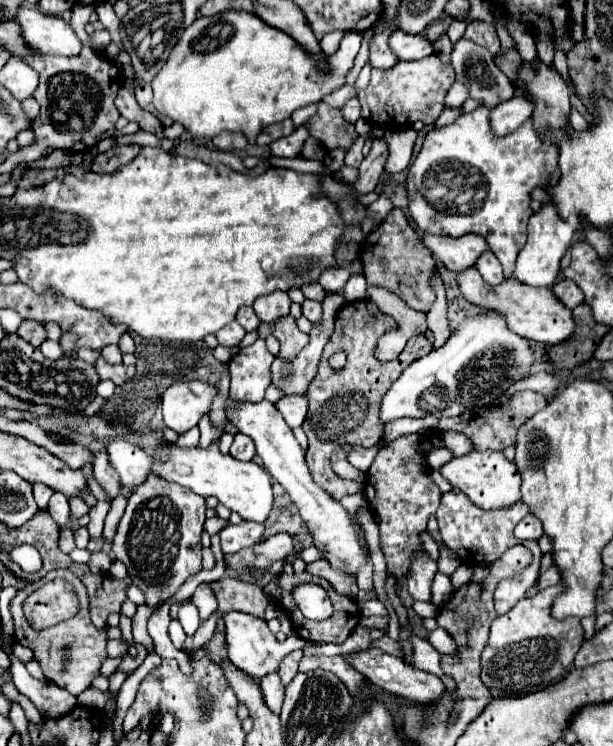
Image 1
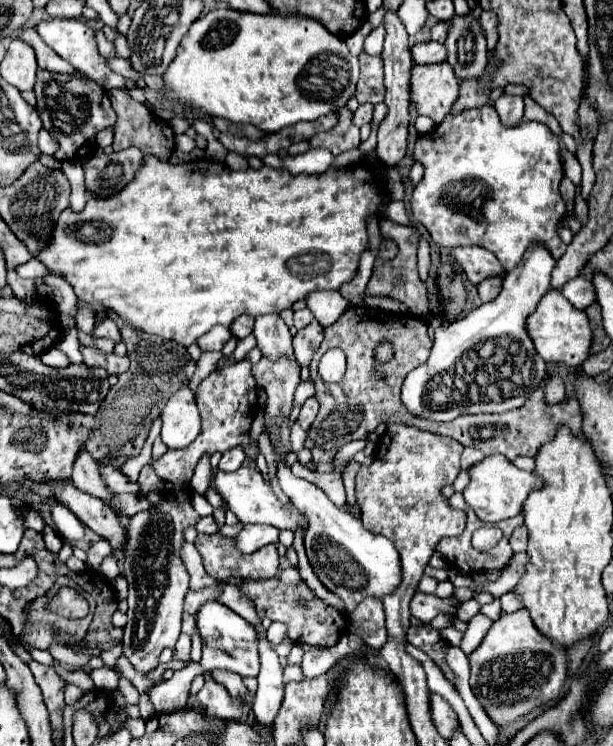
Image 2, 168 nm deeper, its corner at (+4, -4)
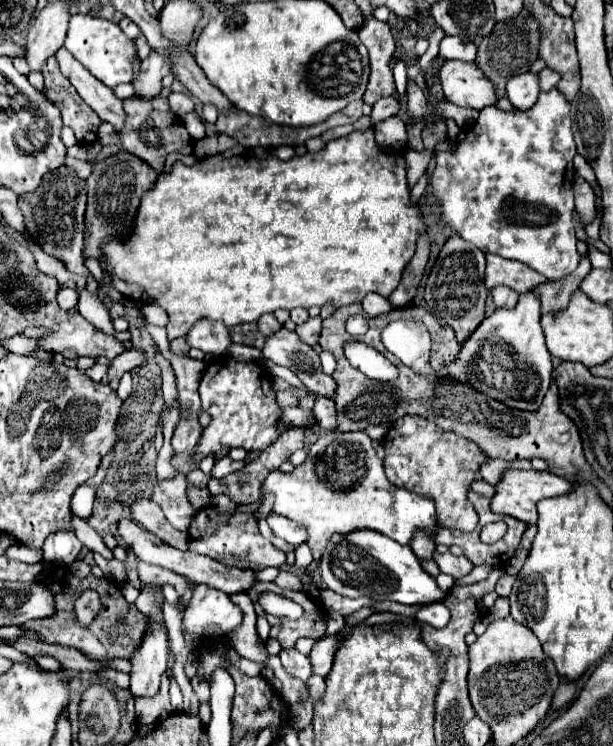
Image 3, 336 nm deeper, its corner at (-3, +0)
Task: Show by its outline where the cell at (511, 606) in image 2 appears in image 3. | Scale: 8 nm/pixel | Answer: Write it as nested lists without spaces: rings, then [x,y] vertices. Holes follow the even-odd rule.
[[[497,599],[495,601],[495,605],[493,605],[493,609],[489,611],[489,617],[491,619],[503,619],[503,617],[507,617],[509,615],[509,601],[507,599]]]

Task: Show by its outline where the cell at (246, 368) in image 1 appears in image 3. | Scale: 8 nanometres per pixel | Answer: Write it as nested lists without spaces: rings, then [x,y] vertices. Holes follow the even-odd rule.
[[[221,355],[211,361],[201,379],[201,401],[203,409],[211,413],[211,425],[203,431],[201,447],[195,461],[201,461],[209,453],[217,453],[221,447],[243,447],[247,451],[267,449],[283,431],[293,427],[311,429],[317,421],[311,409],[299,405],[279,409],[277,393],[273,389],[273,375],[259,361],[235,361],[231,355]]]

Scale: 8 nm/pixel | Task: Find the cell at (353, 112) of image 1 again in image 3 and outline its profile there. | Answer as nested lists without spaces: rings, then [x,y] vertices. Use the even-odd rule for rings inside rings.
[[[383,97],[383,99],[379,99],[379,101],[373,105],[371,121],[373,121],[373,123],[379,123],[379,121],[391,117],[391,115],[397,115],[399,109],[401,109],[399,99],[395,99],[395,97]]]

